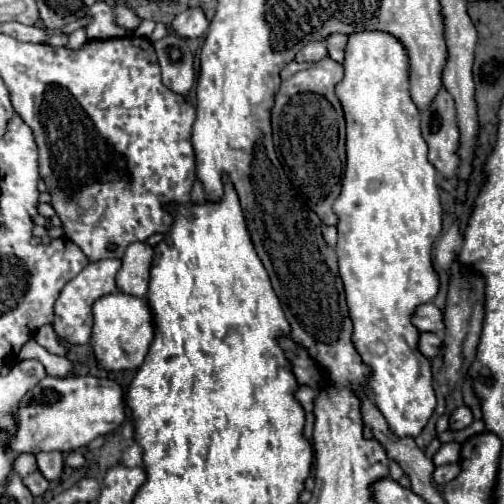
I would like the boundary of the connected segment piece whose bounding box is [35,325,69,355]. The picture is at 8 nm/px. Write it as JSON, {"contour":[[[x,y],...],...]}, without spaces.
{"contour":[[[43,325],[41,329],[37,329],[35,341],[37,341],[39,345],[43,345],[49,353],[57,353],[57,355],[67,355],[67,353],[69,353],[69,349],[67,349],[65,343],[57,337],[57,333],[53,331],[51,325]]]}

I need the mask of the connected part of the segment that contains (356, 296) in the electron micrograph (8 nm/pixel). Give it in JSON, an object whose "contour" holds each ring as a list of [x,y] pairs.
{"contour":[[[363,31],[363,33],[353,33],[349,35],[349,43],[347,43],[347,53],[345,53],[345,77],[343,81],[335,87],[335,93],[343,105],[345,121],[347,121],[347,167],[345,167],[342,179],[341,195],[337,197],[333,211],[339,217],[337,223],[337,231],[339,231],[339,241],[335,247],[337,259],[339,259],[339,277],[345,285],[345,293],[347,293],[347,303],[349,303],[349,311],[351,311],[351,319],[355,321],[355,329],[353,329],[353,345],[357,349],[357,353],[361,355],[361,359],[373,369],[373,377],[369,381],[369,391],[373,393],[375,405],[377,409],[381,409],[383,417],[389,423],[389,429],[399,435],[399,437],[417,437],[423,427],[427,425],[433,409],[435,409],[435,391],[433,391],[433,371],[431,371],[431,361],[427,357],[423,357],[423,353],[417,347],[419,341],[419,329],[411,323],[411,315],[413,311],[421,305],[421,303],[429,303],[437,291],[439,291],[439,275],[433,269],[433,261],[431,261],[431,249],[435,243],[435,237],[439,237],[441,233],[441,217],[443,217],[443,209],[441,209],[441,201],[439,201],[439,187],[437,187],[437,171],[433,169],[433,165],[429,165],[427,159],[427,145],[425,139],[421,137],[421,129],[419,129],[419,109],[413,103],[413,99],[409,97],[409,79],[407,79],[407,55],[403,45],[389,33],[381,33],[381,31]]]}

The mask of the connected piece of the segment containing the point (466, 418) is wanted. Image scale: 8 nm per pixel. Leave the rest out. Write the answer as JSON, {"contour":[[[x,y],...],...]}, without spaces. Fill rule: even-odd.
{"contour":[[[459,407],[459,409],[451,415],[451,425],[449,425],[449,427],[451,427],[453,431],[459,431],[459,429],[469,427],[471,421],[473,421],[471,409],[469,409],[469,407]]]}

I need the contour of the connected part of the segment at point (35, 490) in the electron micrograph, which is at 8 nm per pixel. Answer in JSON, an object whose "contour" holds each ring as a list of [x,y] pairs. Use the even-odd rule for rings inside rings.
{"contour":[[[35,471],[35,473],[29,473],[25,479],[23,479],[23,483],[25,483],[25,487],[33,493],[33,497],[39,497],[39,495],[43,495],[45,491],[47,491],[47,487],[49,487],[49,483],[47,483],[47,479],[39,473],[39,471]]]}

